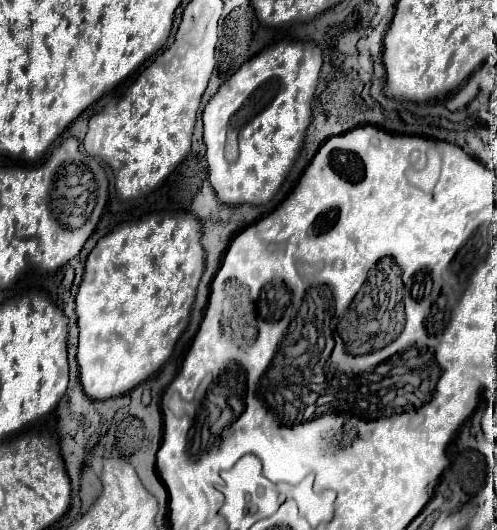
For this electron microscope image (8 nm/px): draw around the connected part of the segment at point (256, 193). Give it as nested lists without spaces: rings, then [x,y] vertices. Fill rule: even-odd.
[[[277,43],[267,49],[263,49],[259,55],[251,57],[247,63],[243,63],[221,87],[219,91],[209,99],[205,113],[203,113],[203,125],[205,125],[205,145],[207,145],[207,165],[209,165],[209,181],[219,197],[221,203],[227,205],[265,205],[273,199],[279,185],[285,181],[291,165],[295,163],[305,131],[311,123],[311,99],[319,81],[323,57],[315,43]],[[229,133],[237,133],[237,145],[239,155],[237,159],[227,157],[227,137]]]

